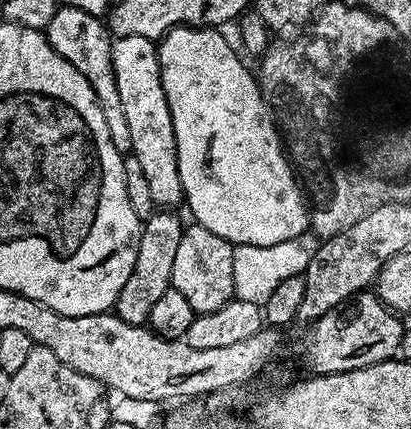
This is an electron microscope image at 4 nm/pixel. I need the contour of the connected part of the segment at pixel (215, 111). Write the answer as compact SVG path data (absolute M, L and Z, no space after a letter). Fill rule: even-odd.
M178 25L160 38L157 45L161 82L175 127L184 204L189 205L196 224L215 231L215 235L227 239L233 246L271 247L271 243L304 238L309 229L306 194L287 156L275 118L261 94L258 78L249 74L248 67L241 62L242 54L234 49L216 28L192 25Z

